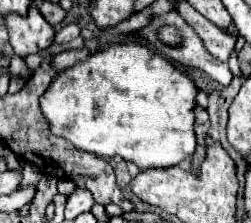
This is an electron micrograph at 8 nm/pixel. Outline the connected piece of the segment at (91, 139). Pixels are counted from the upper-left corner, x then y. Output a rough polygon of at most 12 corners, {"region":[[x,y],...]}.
{"region":[[140,42],[58,72],[54,136],[140,170],[196,148],[196,84]]}

